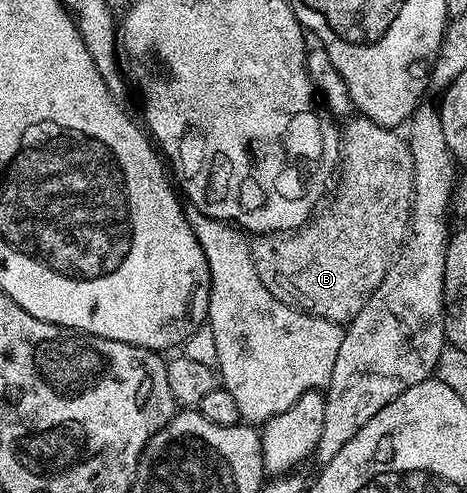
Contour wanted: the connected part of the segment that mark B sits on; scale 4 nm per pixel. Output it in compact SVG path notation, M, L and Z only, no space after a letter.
M356 115L345 120L340 129L340 164L332 202L330 197L307 225L287 233L265 233L251 242L258 279L262 279L274 299L301 313L337 323L351 323L358 311L366 307L404 244L412 219L414 159L410 159L407 140L396 133L399 132L395 128L374 123L368 117Z

